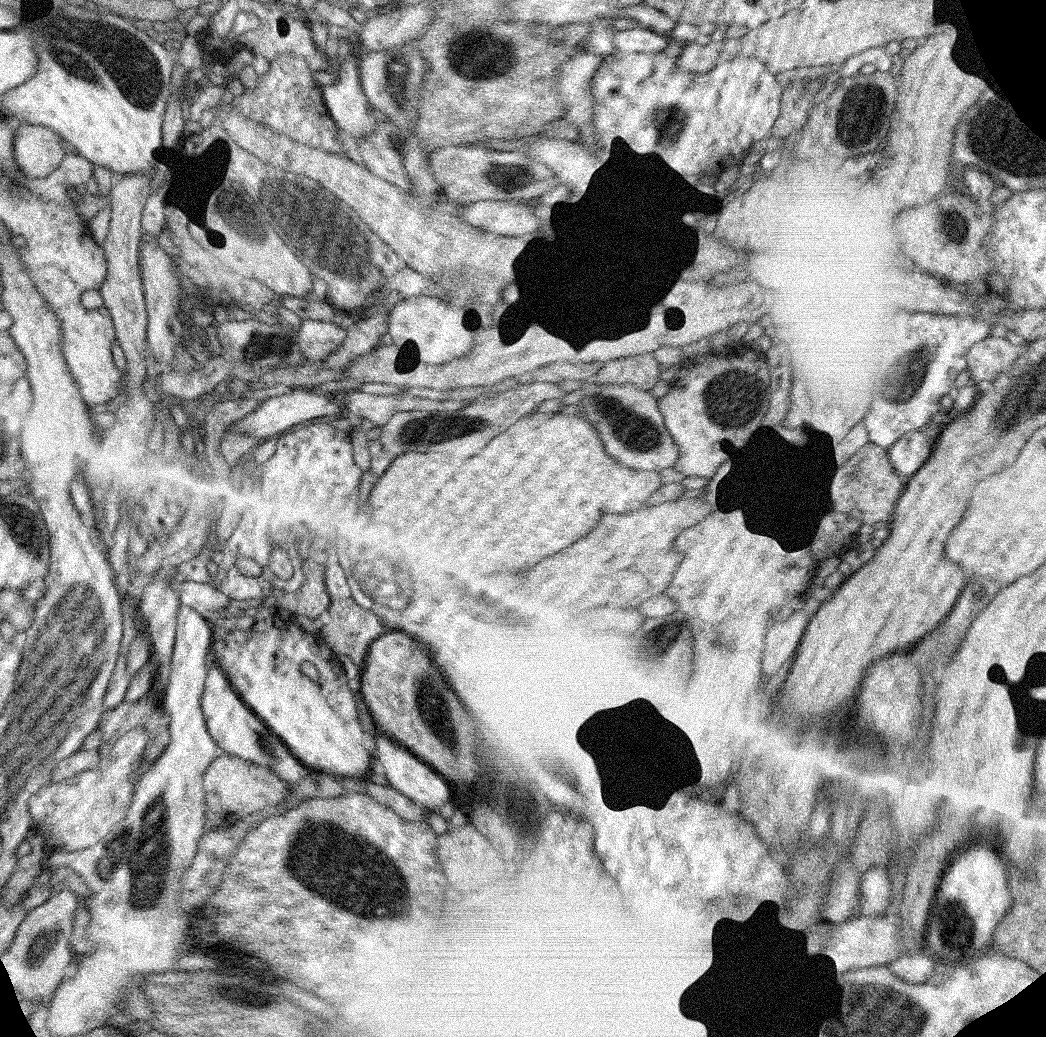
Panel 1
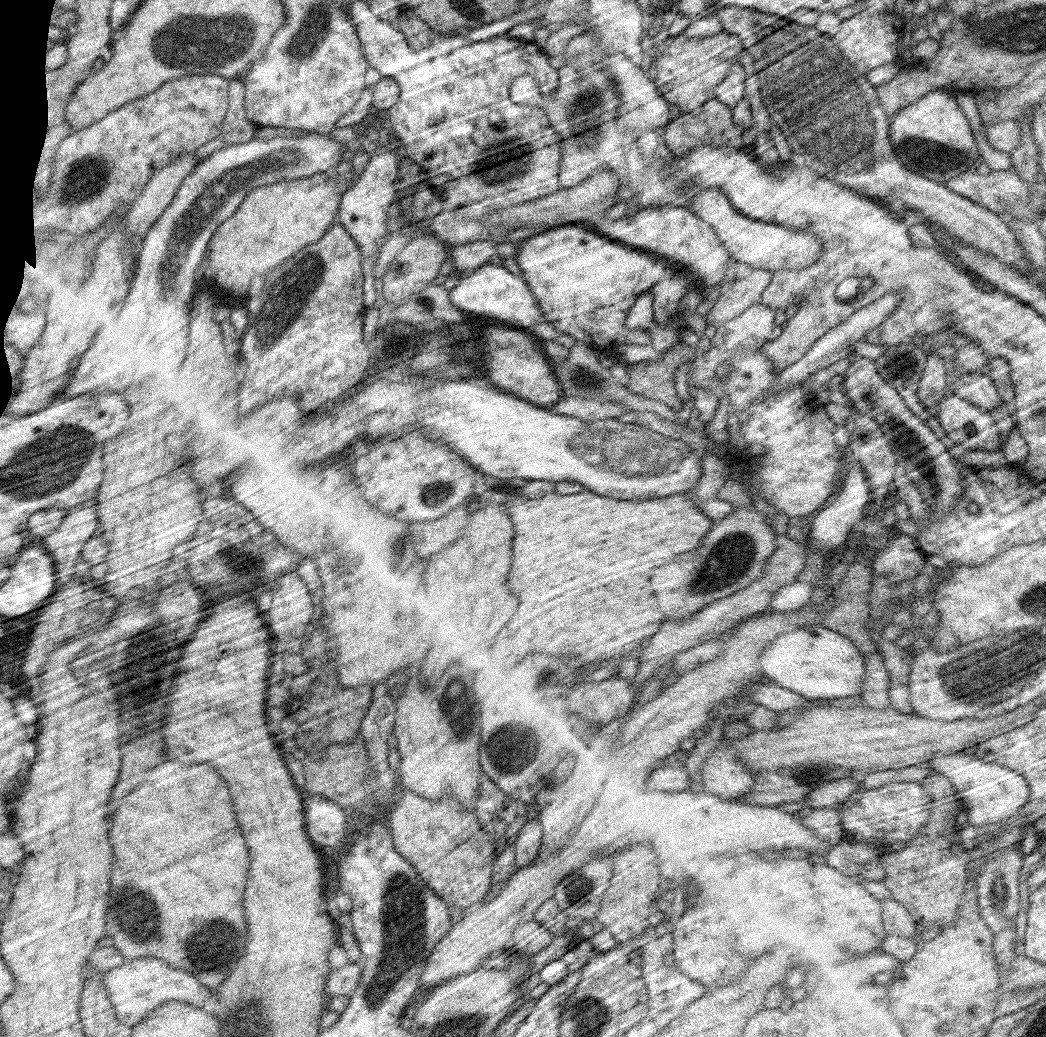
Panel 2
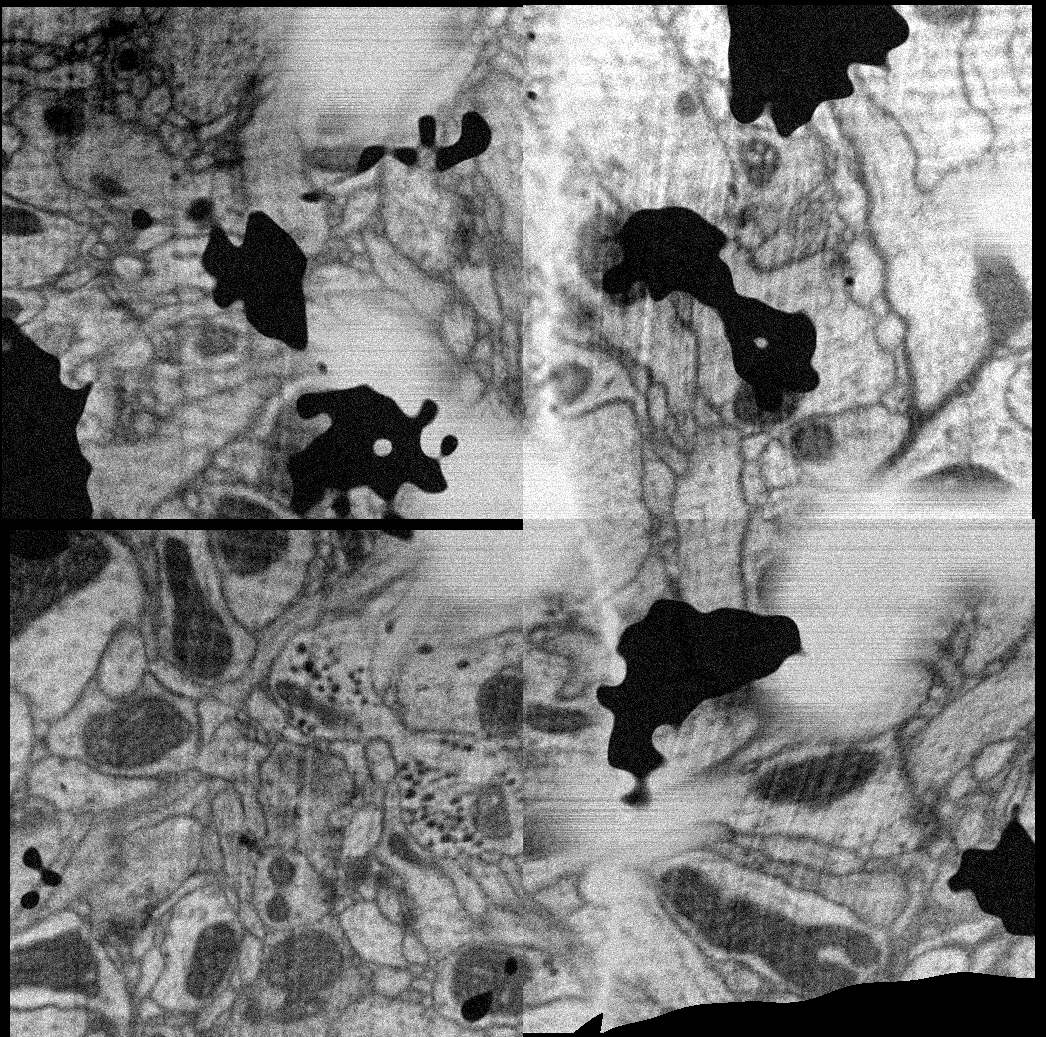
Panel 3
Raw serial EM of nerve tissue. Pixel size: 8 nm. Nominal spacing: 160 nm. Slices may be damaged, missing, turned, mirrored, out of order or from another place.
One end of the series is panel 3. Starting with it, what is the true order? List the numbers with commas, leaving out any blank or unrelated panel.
3, 1, 2

